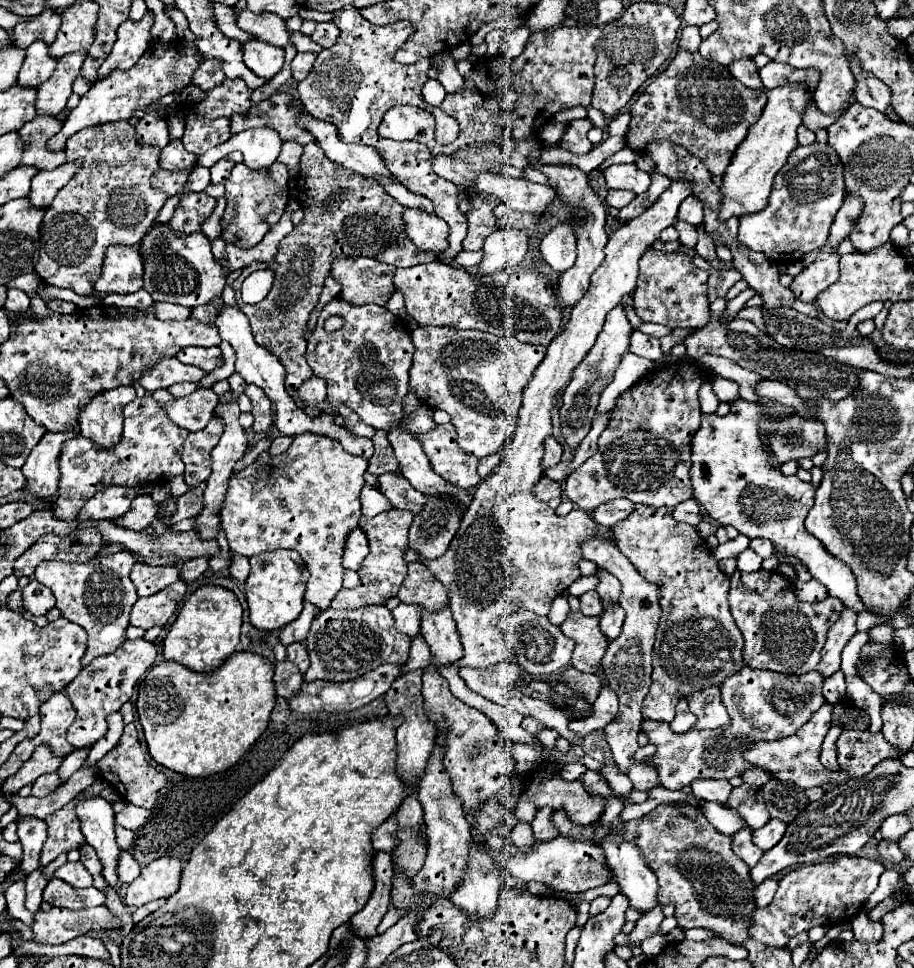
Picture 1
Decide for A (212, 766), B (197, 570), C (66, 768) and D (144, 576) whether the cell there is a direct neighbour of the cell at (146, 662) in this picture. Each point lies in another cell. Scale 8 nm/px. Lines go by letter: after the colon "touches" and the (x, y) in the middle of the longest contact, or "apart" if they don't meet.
A: touches (144, 677)
B: apart
C: touches (83, 747)
D: apart

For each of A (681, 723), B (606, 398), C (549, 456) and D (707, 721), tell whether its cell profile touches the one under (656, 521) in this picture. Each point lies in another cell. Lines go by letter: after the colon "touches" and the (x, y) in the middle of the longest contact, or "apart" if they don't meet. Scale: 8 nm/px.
A: touches (675, 708)
B: apart
C: apart
D: touches (702, 689)

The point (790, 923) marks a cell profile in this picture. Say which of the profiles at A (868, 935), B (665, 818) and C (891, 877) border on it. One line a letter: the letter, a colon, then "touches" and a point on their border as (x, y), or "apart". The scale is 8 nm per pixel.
A: touches (855, 915)
B: touches (750, 923)
C: touches (875, 888)

